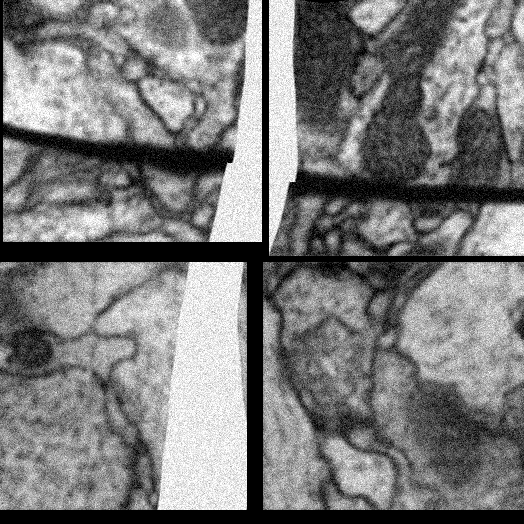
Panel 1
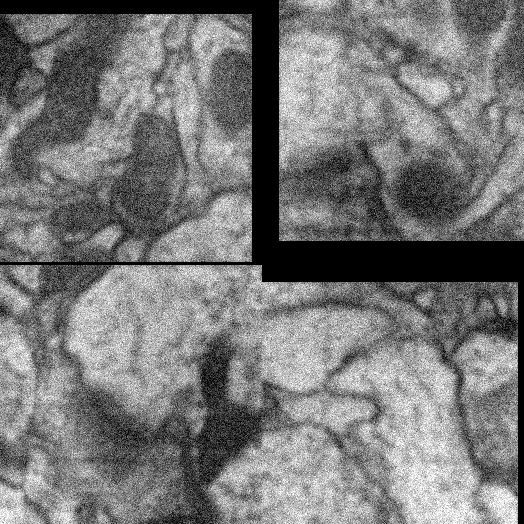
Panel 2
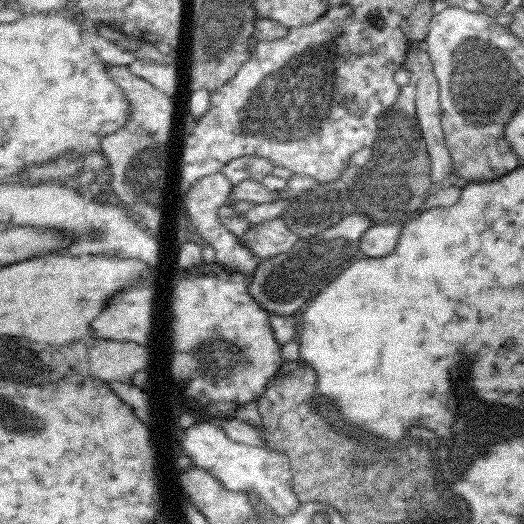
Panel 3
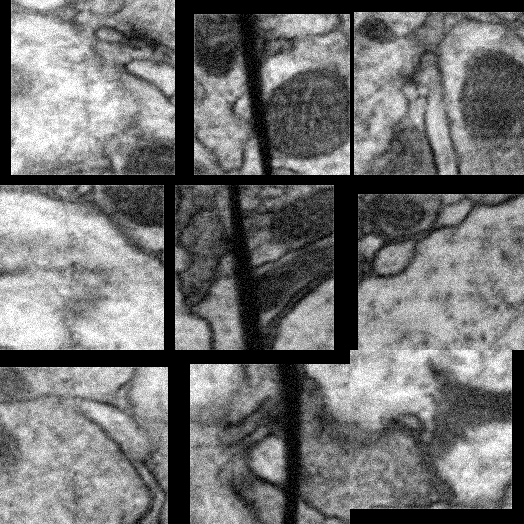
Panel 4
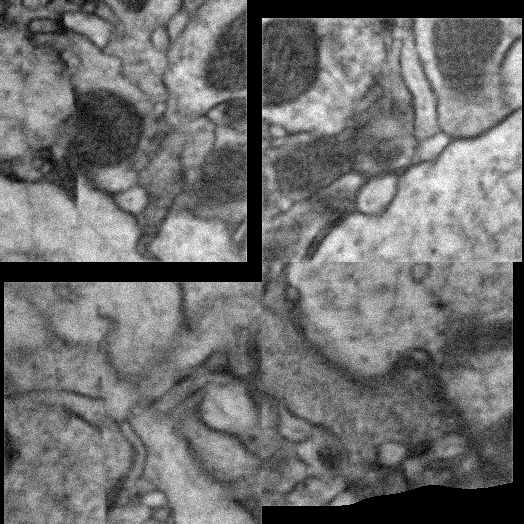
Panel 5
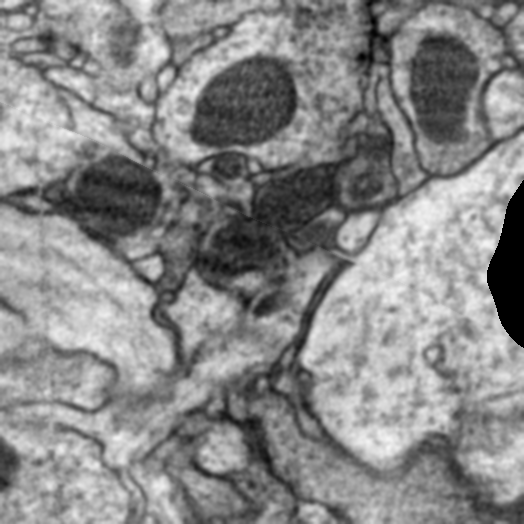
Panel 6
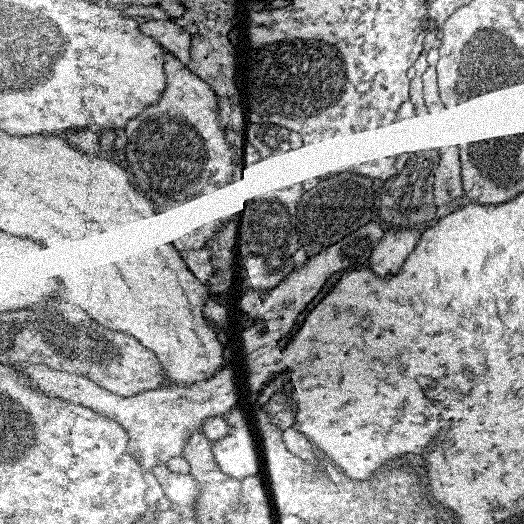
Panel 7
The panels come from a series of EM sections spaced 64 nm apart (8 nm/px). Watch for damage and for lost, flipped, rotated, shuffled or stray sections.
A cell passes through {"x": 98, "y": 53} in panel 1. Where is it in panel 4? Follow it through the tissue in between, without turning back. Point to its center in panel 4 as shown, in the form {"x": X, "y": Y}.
{"x": 122, "y": 55}

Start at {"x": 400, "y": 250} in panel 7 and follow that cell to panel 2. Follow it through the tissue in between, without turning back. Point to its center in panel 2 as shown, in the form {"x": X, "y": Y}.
{"x": 130, "y": 252}

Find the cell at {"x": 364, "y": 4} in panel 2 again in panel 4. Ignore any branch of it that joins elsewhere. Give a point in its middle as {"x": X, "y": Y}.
{"x": 99, "y": 6}

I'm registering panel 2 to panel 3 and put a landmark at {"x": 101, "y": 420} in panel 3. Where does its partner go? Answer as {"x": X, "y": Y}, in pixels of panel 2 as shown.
{"x": 321, "y": 470}

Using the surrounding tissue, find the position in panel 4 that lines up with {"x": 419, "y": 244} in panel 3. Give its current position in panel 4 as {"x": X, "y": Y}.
{"x": 426, "y": 262}

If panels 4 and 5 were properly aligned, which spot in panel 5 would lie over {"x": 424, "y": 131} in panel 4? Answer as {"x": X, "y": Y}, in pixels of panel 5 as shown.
{"x": 401, "y": 73}

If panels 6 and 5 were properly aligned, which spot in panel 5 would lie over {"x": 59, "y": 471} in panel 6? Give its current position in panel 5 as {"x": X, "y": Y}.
{"x": 64, "y": 459}

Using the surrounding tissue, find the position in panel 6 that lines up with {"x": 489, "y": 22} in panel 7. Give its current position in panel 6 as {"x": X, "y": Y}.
{"x": 437, "y": 34}

